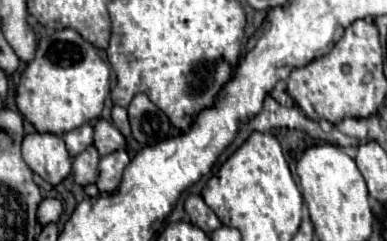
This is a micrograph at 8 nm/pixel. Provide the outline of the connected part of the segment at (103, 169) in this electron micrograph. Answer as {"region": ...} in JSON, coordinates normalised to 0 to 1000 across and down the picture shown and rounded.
{"region":[[[300,627],[300,635],[284,635],[279,651],[258,660],[258,685],[253,685],[258,718],[253,718],[253,751],[248,751],[258,801],[300,793],[331,676],[336,676],[336,651],[326,627]]]}

